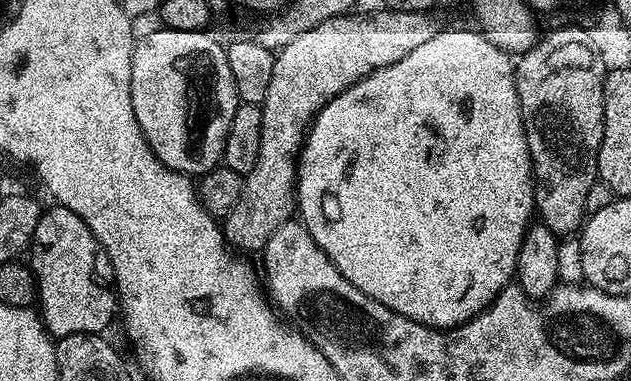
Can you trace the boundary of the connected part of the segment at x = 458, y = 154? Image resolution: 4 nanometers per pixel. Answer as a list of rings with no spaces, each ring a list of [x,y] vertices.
[[[443,28],[428,43],[404,55],[400,63],[392,63],[392,67],[380,67],[372,71],[372,75],[336,95],[336,99],[332,99],[314,115],[302,152],[298,154],[296,213],[324,255],[328,255],[328,259],[340,271],[340,275],[352,283],[352,287],[360,287],[360,291],[376,299],[376,303],[432,329],[454,329],[465,321],[471,321],[492,304],[502,288],[515,280],[518,272],[522,240],[536,210],[534,175],[516,91],[515,64],[511,54],[496,47],[496,43],[492,43],[477,28]]]

